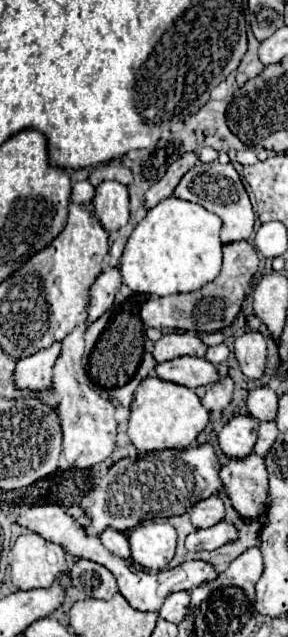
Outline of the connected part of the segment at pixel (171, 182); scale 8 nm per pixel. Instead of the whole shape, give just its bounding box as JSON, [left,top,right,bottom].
[144,153,198,209]

